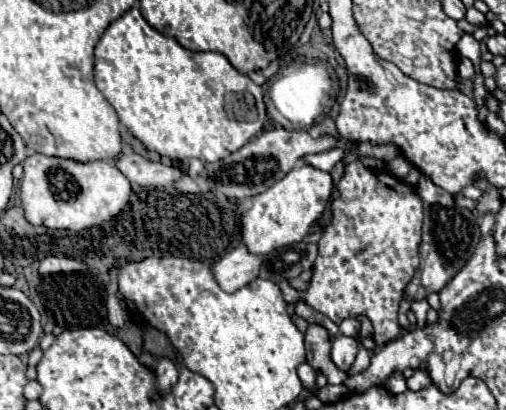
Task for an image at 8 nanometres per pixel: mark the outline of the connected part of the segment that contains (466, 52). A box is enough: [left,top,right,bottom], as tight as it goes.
[456,33,480,71]

